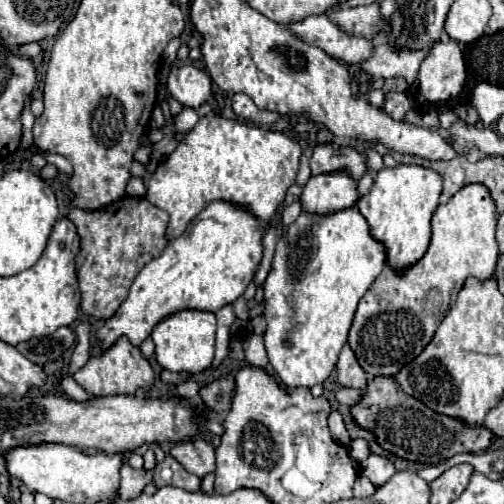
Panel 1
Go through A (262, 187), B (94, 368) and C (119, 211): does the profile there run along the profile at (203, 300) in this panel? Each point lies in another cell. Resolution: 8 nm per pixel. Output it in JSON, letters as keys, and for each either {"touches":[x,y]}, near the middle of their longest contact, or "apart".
{"A":{"touches":[224,201]},"B":{"touches":[117,340]},"C":{"touches":[132,282]}}

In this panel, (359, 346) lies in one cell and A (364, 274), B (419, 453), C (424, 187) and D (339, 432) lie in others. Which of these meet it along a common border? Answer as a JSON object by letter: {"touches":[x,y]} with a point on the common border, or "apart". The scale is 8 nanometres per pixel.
{"A":{"touches":[359,301]},"B":{"touches":[381,375]},"C":{"touches":[425,251]},"D":"apart"}

